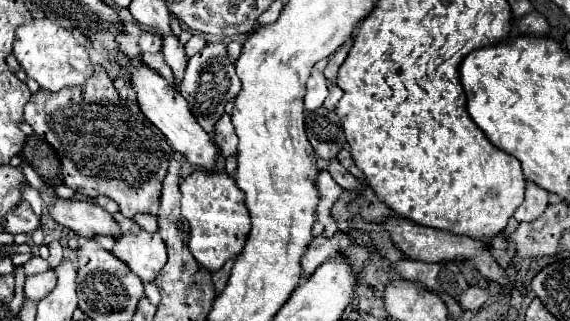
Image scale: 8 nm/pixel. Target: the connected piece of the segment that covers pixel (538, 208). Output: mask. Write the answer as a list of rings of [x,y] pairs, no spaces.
[[[527,182],[525,200],[515,210],[513,216],[517,222],[535,222],[545,212],[547,206],[549,206],[549,192],[545,192],[543,188],[539,188],[533,182]]]

